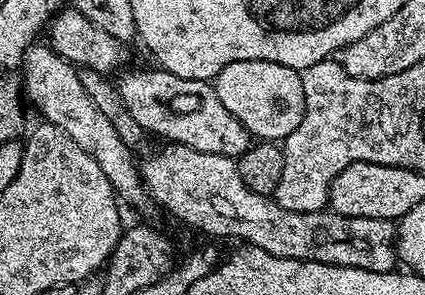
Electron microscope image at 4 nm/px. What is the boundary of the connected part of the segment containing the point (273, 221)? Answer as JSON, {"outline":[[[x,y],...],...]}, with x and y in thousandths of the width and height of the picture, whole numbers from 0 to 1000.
{"outline":[[[424,485],[379,498],[386,498],[379,512],[334,539],[329,603],[346,671],[388,702],[419,753],[518,810],[539,797],[567,827],[607,834],[624,864],[673,871],[699,892],[765,892],[880,925],[934,915],[932,756],[925,746],[814,736],[779,708],[685,715],[647,671],[579,641],[579,614],[569,614],[569,586],[560,586],[555,539],[544,525],[475,519]]]}

